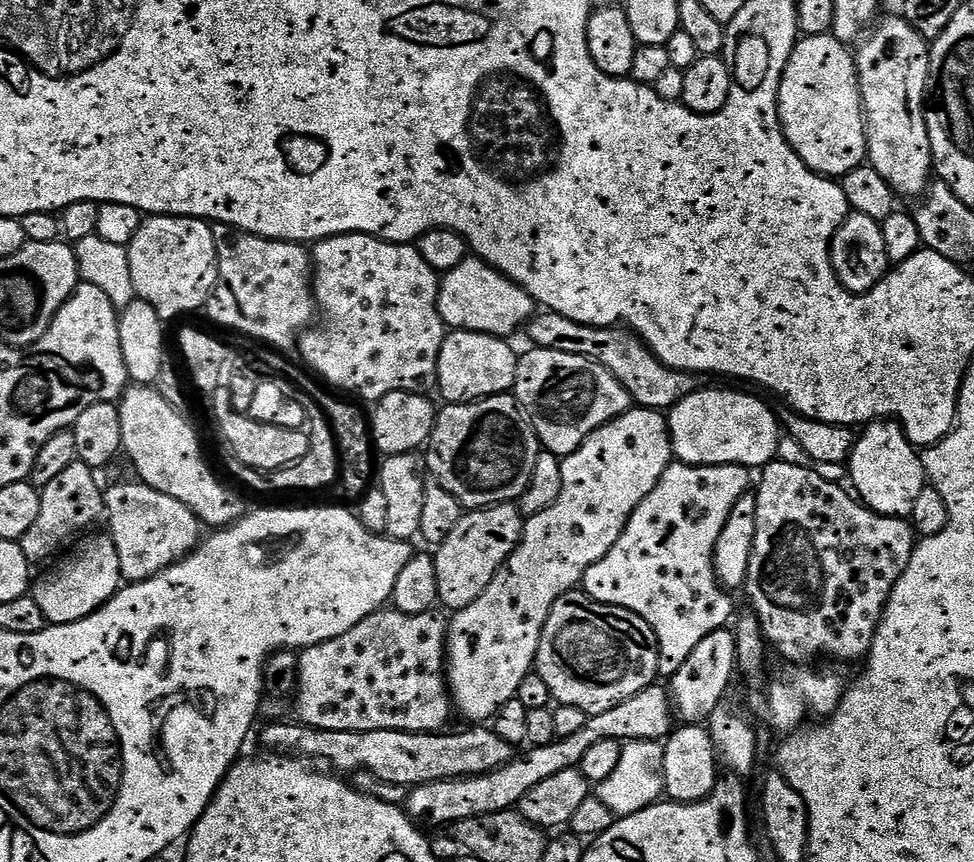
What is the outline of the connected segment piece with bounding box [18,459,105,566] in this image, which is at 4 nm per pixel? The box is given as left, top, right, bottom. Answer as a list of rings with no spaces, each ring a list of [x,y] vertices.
[[[77,459],[63,474],[58,474],[58,478],[46,482],[46,486],[40,489],[38,518],[34,522],[34,526],[30,526],[30,530],[26,530],[26,534],[18,542],[21,550],[26,554],[29,565],[36,566],[43,560],[51,561],[53,558],[59,557],[77,537],[91,529],[88,527],[99,516],[101,519],[105,515],[105,489],[100,488],[96,476],[97,473],[93,468]]]

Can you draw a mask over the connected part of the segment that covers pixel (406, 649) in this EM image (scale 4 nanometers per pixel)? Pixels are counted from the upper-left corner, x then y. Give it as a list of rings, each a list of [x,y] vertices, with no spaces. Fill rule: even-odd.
[[[381,610],[370,614],[354,630],[346,630],[346,634],[338,634],[338,638],[330,638],[330,642],[315,644],[299,653],[300,669],[294,701],[296,700],[295,719],[310,728],[322,730],[350,730],[351,732],[369,732],[370,730],[402,730],[403,732],[443,732],[449,727],[448,719],[454,716],[454,701],[450,695],[446,679],[446,645],[448,643],[449,621],[436,616],[435,611],[422,614],[402,614],[395,610]]]

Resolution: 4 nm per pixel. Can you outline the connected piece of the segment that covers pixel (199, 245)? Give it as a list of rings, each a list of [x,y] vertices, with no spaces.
[[[148,216],[141,223],[138,234],[128,244],[130,278],[134,278],[136,299],[145,300],[158,310],[161,320],[171,322],[187,312],[196,312],[205,307],[216,287],[216,247],[212,224],[207,220],[195,220],[193,216]]]

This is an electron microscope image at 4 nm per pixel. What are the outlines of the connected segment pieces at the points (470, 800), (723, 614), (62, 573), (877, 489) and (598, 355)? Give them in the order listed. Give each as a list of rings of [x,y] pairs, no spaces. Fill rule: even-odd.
[[[659,683],[652,684],[646,690],[634,694],[634,698],[626,698],[614,710],[606,710],[606,714],[590,716],[586,726],[569,736],[561,736],[553,744],[541,748],[529,747],[528,753],[517,755],[516,759],[493,772],[481,776],[467,776],[465,780],[443,780],[433,784],[420,784],[407,793],[406,811],[409,820],[417,825],[448,824],[455,825],[458,820],[474,818],[482,814],[507,812],[515,809],[522,798],[526,798],[529,790],[534,790],[546,778],[554,778],[554,774],[562,774],[562,770],[579,768],[582,757],[590,746],[603,740],[621,742],[635,740],[663,741],[674,731],[674,705],[671,691],[667,687],[660,688]]]
[[[669,464],[658,486],[654,486],[638,510],[634,510],[626,530],[618,542],[614,542],[606,558],[594,562],[594,566],[586,570],[582,590],[587,596],[638,614],[638,618],[654,630],[660,651],[661,677],[670,678],[682,670],[682,662],[694,654],[702,638],[714,634],[714,630],[729,627],[733,619],[729,589],[720,583],[714,570],[714,546],[718,546],[718,534],[722,534],[726,518],[730,518],[734,502],[749,491],[751,480],[753,483],[753,473],[740,464]]]
[[[107,534],[92,535],[85,535],[67,555],[51,565],[53,568],[37,584],[35,581],[31,585],[30,594],[34,602],[38,602],[42,614],[46,614],[49,625],[73,624],[94,614],[122,587],[118,550],[112,537]]]
[[[873,420],[857,435],[856,445],[852,448],[851,456],[848,457],[846,476],[849,481],[852,479],[851,487],[864,507],[871,508],[879,516],[911,517],[914,502],[917,500],[918,494],[922,494],[922,490],[926,487],[921,453],[908,441],[903,427],[891,420]]]
[[[540,310],[526,325],[526,333],[537,348],[558,350],[562,354],[578,354],[587,360],[597,360],[632,396],[633,405],[657,410],[671,410],[691,392],[697,391],[697,377],[666,366],[651,352],[635,332],[624,326],[595,328],[574,322],[557,312]]]

